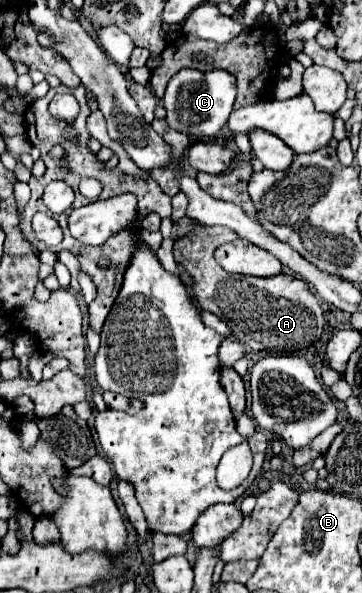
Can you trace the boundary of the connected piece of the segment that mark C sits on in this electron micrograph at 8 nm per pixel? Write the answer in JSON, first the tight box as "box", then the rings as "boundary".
{"box":[164,70,236,138],"boundary":[[[182,70],[182,72],[178,72],[178,76],[174,76],[174,80],[170,80],[166,94],[164,94],[168,126],[178,132],[184,132],[192,138],[214,136],[226,126],[234,100],[236,100],[236,80],[234,80],[234,76],[230,76],[230,72]]]}

